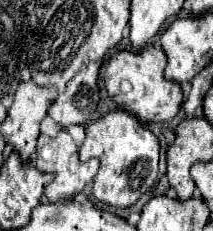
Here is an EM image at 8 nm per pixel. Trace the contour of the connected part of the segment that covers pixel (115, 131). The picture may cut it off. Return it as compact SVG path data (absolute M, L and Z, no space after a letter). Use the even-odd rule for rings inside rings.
M112 111L86 127L86 141L80 145L80 159L100 159L100 171L94 179L94 197L108 207L132 207L146 191L152 189L158 175L160 143L156 135L134 115Z

